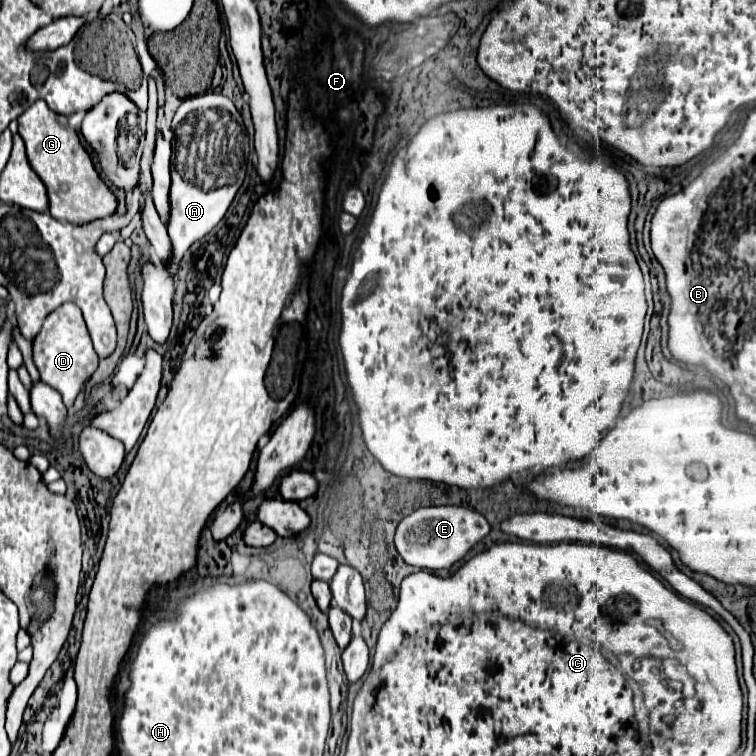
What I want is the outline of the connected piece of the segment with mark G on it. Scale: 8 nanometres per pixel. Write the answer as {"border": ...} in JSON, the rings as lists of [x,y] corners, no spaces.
{"border":[[[36,101],[18,117],[18,131],[26,143],[26,155],[32,169],[48,189],[50,215],[54,219],[86,225],[116,213],[118,199],[114,191],[102,181],[92,163],[92,155],[84,149],[78,133],[68,125],[66,115],[58,115],[50,111],[44,101]]]}

